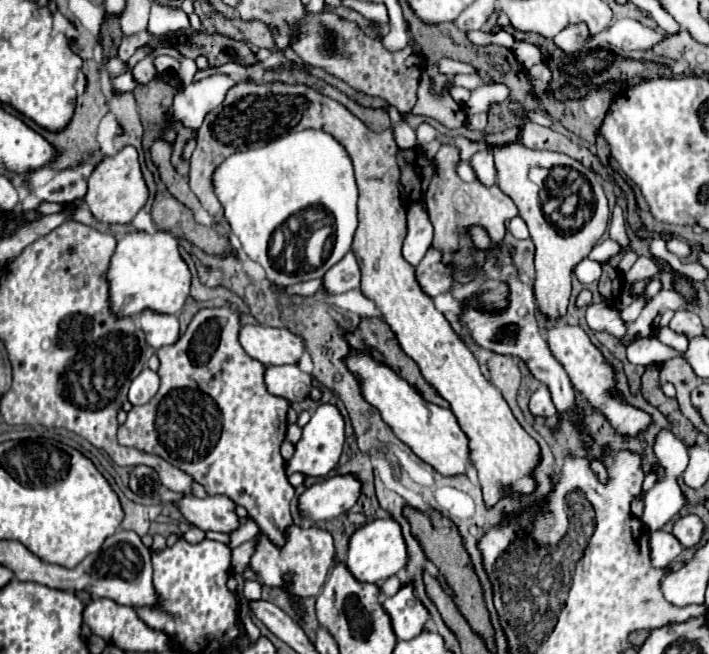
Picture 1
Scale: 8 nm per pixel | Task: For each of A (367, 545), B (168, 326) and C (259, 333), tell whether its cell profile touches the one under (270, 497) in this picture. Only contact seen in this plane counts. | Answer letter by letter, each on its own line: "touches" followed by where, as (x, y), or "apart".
A: apart
B: touches (169, 345)
C: touches (244, 349)

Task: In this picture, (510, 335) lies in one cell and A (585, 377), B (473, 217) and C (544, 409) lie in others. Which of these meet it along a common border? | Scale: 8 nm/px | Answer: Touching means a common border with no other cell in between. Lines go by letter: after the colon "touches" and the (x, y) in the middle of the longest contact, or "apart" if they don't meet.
A: touches (565, 370)
B: touches (486, 259)
C: touches (550, 396)

